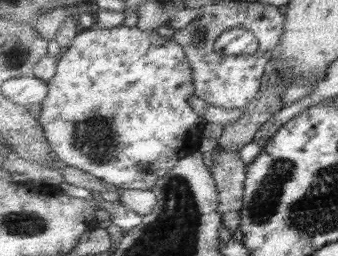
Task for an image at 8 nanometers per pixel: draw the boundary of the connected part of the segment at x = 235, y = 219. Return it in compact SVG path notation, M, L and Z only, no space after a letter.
M220 148L213 158L210 167L219 189L220 211L223 215L223 225L228 232L242 228L242 208L246 191L245 181L248 166L245 165L240 153L231 153Z

